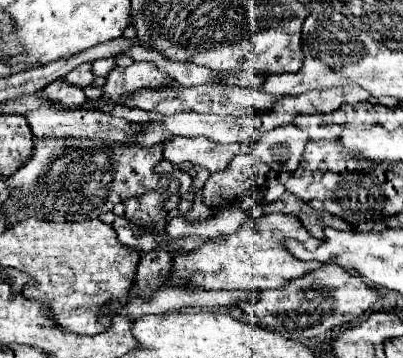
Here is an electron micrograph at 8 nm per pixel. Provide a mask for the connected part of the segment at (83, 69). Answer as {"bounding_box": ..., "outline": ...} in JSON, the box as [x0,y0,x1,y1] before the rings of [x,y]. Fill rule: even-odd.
{"bounding_box":[66,63,94,87],"outline":[[[82,63],[78,65],[74,71],[70,71],[66,75],[66,81],[74,83],[74,85],[80,85],[80,87],[86,87],[86,85],[92,85],[94,83],[94,73],[92,73],[92,63]]]}

